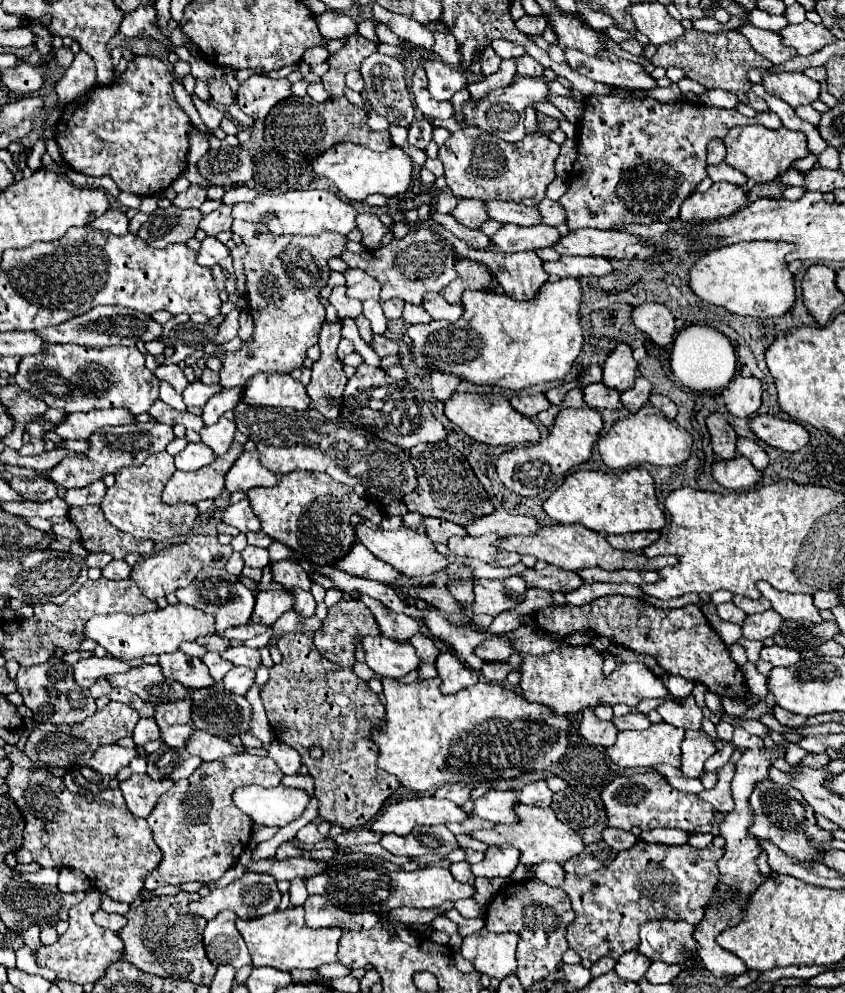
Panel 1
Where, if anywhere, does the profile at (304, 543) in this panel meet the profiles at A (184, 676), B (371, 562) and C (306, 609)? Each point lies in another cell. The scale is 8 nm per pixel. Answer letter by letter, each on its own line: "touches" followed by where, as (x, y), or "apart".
A: apart
B: touches (347, 553)
C: apart

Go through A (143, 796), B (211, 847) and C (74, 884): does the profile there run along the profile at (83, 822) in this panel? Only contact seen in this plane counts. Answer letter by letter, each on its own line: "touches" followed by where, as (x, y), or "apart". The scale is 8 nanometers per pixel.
A: touches (127, 807)
B: touches (157, 846)
C: touches (79, 870)

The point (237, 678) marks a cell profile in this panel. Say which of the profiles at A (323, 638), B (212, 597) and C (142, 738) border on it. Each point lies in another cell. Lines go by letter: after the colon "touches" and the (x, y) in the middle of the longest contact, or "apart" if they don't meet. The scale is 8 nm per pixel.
A: apart
B: apart
C: apart

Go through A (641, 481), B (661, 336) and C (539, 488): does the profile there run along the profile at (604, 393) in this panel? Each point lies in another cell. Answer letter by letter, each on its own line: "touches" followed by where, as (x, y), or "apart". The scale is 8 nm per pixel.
A: apart
B: apart
C: touches (593, 407)

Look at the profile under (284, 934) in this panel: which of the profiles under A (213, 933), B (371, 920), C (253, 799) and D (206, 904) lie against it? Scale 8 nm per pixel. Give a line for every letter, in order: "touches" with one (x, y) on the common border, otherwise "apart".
A: touches (243, 940)
B: touches (317, 927)
C: apart
D: touches (256, 916)

